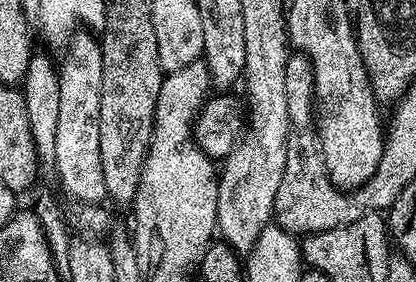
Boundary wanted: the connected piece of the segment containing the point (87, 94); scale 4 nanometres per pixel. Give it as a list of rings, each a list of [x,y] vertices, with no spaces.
[[[74,33],[64,47],[65,59],[59,62],[55,175],[73,202],[100,203],[106,197],[103,164],[99,160],[99,92],[103,88],[103,56],[100,41],[89,34],[92,33]]]

